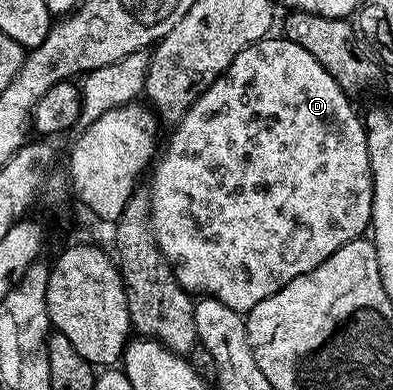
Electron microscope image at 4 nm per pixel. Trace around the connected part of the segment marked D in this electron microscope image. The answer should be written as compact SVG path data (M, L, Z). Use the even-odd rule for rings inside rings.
M281 35L267 36L264 41L249 45L213 83L203 91L192 103L192 107L173 126L174 134L170 142L161 150L156 164L153 166L154 178L150 181L148 196L150 199L150 228L154 230L154 238L166 261L174 268L176 279L184 288L194 295L205 295L220 299L232 311L240 314L249 313L256 303L268 299L268 295L276 295L292 279L310 273L324 259L328 259L344 243L357 241L362 232L370 229L372 215L372 171L368 159L368 143L366 127L360 113L354 110L351 98L332 79L328 71L304 47L288 43Z

